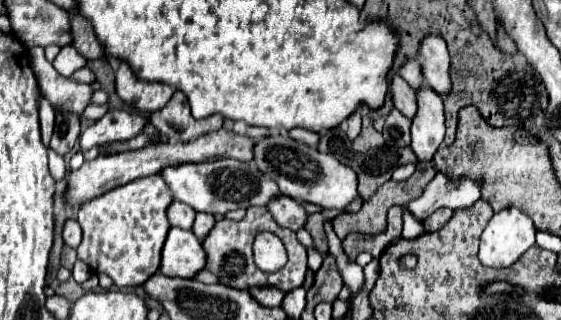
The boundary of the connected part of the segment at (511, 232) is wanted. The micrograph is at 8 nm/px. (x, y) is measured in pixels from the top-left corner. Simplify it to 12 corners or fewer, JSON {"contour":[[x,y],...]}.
{"contour":[[494,213],[480,237],[486,267],[512,265],[536,243],[528,215]]}

